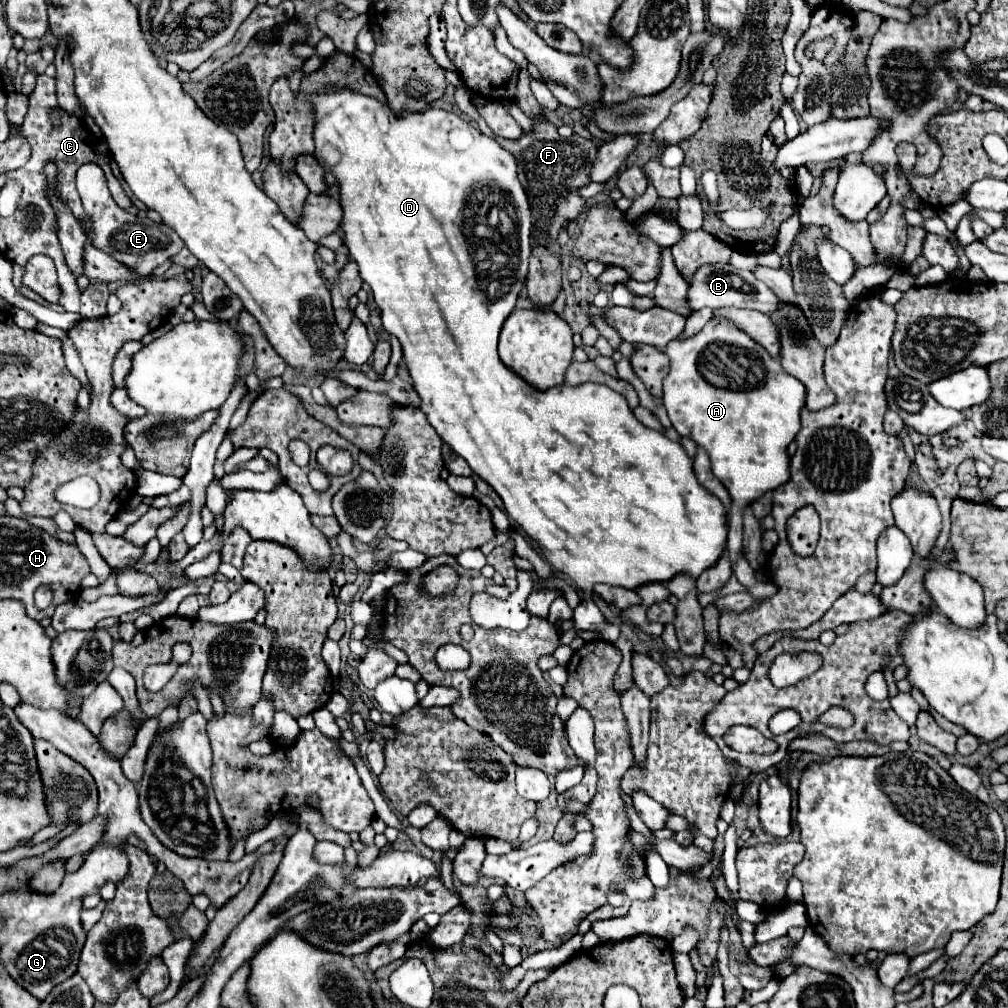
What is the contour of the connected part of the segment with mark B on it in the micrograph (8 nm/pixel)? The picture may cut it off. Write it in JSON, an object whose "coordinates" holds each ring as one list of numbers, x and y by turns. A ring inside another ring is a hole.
{"coordinates":[[705,265,695,273,693,283,689,285,689,305,693,305,695,311,703,307,743,307,771,315,779,307,779,297,751,271,741,271,731,265]]}

